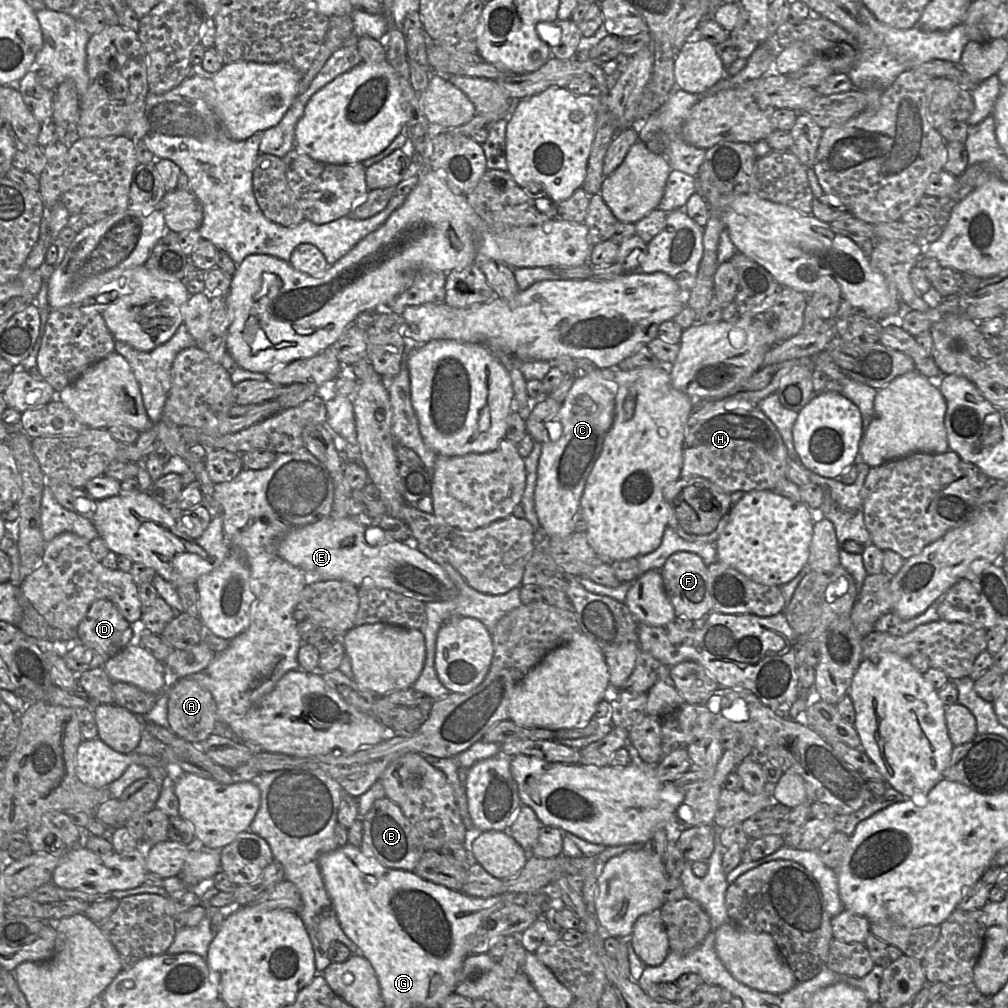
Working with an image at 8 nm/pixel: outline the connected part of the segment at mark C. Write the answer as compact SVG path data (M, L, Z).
M594 369L586 375L575 379L565 400L561 403L555 420L561 423L562 434L557 441L549 440L542 444L534 492L535 511L540 526L548 537L566 537L574 532L576 515L580 511L580 499L587 478L602 450L604 439L614 423L616 392L617 384L603 378L600 369Z

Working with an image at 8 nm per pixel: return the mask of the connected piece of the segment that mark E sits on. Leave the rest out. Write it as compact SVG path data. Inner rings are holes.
M329 515L289 531L281 539L277 552L282 559L306 573L307 584L346 581L357 588L389 589L424 603L448 601L456 596L455 585L439 564L401 541L368 545L365 540L368 527L371 525L365 525L357 518L333 518ZM346 539L352 539L352 544L342 546Z

